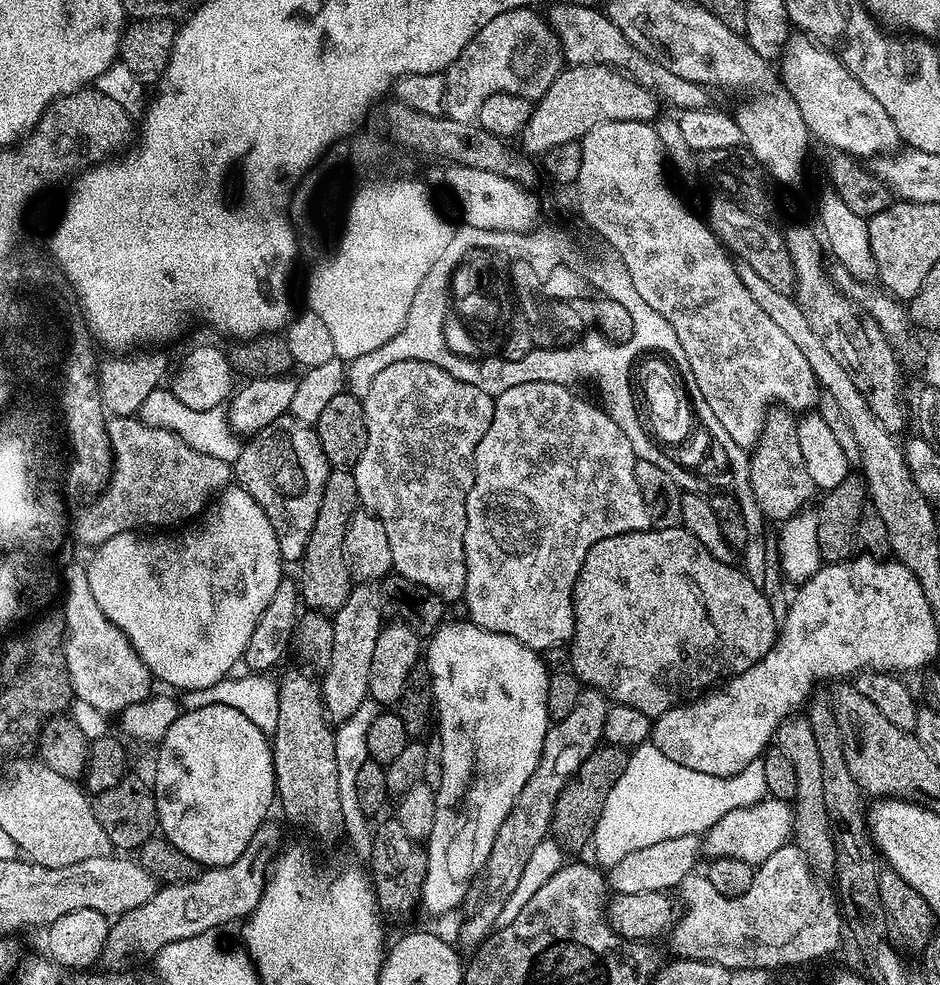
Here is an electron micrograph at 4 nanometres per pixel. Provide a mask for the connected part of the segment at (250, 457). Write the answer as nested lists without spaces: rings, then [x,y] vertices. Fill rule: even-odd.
[[[285,414],[270,422],[270,426],[259,429],[249,444],[245,443],[240,450],[240,456],[234,461],[234,480],[239,487],[247,492],[262,506],[264,513],[270,518],[270,526],[274,526],[274,534],[278,538],[278,550],[281,561],[299,562],[304,558],[306,542],[314,530],[314,522],[318,518],[318,510],[322,506],[322,490],[326,486],[326,478],[330,465],[322,450],[322,442],[318,438],[315,427],[296,420],[291,414]],[[270,438],[284,438],[288,448],[296,458],[296,466],[302,476],[302,484],[296,492],[288,492],[278,486],[274,478],[274,460]]]

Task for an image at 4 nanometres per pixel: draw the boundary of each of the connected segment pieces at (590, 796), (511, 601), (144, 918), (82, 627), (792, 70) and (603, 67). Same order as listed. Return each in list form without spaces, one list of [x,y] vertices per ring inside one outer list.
[[[601,746],[591,752],[582,762],[582,766],[568,781],[568,785],[558,794],[558,802],[554,806],[550,836],[559,844],[565,853],[576,852],[585,843],[591,841],[596,830],[596,823],[604,809],[606,798],[614,786],[616,779],[626,770],[629,753],[623,748]]]
[[[527,382],[522,386],[513,386],[502,395],[495,397],[494,418],[490,422],[490,430],[482,434],[482,442],[478,442],[476,461],[474,462],[474,486],[470,486],[470,494],[466,498],[466,534],[464,535],[464,561],[466,562],[466,586],[462,604],[468,607],[467,619],[479,628],[485,628],[498,634],[506,634],[527,648],[543,650],[555,644],[567,645],[572,639],[574,630],[574,610],[572,609],[572,591],[576,585],[578,574],[582,570],[582,562],[586,562],[586,554],[594,542],[602,538],[610,538],[614,534],[627,532],[643,532],[653,527],[654,520],[648,517],[650,505],[642,498],[642,490],[638,486],[638,478],[634,478],[636,455],[634,446],[630,446],[630,438],[622,434],[618,422],[609,416],[603,407],[591,404],[572,393],[567,384],[554,382]]]
[[[264,823],[256,831],[254,838],[250,838],[246,850],[242,850],[242,854],[224,868],[201,871],[190,882],[157,887],[154,896],[144,905],[115,917],[104,943],[110,944],[110,954],[125,956],[131,961],[136,955],[142,956],[146,952],[155,954],[170,942],[220,930],[216,928],[230,923],[231,920],[243,921],[258,906],[270,875],[270,865],[282,848],[280,828],[272,823]]]
[[[80,562],[74,563],[66,570],[66,576],[68,576],[68,598],[64,613],[62,613],[66,631],[64,657],[75,699],[89,703],[90,706],[107,716],[117,715],[128,706],[147,701],[152,692],[150,686],[154,684],[151,672],[141,656],[134,650],[128,636],[120,628],[114,626],[98,606],[90,590],[85,565]]]
[[[796,34],[783,45],[779,64],[784,75],[782,86],[792,95],[794,102],[798,102],[798,110],[802,110],[802,118],[815,139],[817,136],[837,153],[849,153],[858,158],[891,153],[892,147],[901,143],[890,114],[882,110],[882,102],[878,102],[878,98],[874,98],[874,94],[870,94],[870,90],[846,70],[832,49],[803,34]]]
[[[606,64],[568,66],[558,78],[554,78],[543,98],[535,101],[526,126],[518,134],[519,147],[525,153],[543,154],[562,142],[579,141],[599,124],[615,120],[652,122],[658,116],[656,103],[655,91],[644,88],[630,75],[614,67]]]

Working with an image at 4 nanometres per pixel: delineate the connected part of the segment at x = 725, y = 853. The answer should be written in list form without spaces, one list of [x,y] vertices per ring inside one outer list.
[[[765,798],[759,804],[752,804],[749,808],[730,810],[718,822],[709,826],[702,840],[703,855],[712,860],[718,858],[742,858],[742,862],[758,866],[774,854],[784,844],[789,843],[793,835],[792,814],[794,808],[787,800]]]

